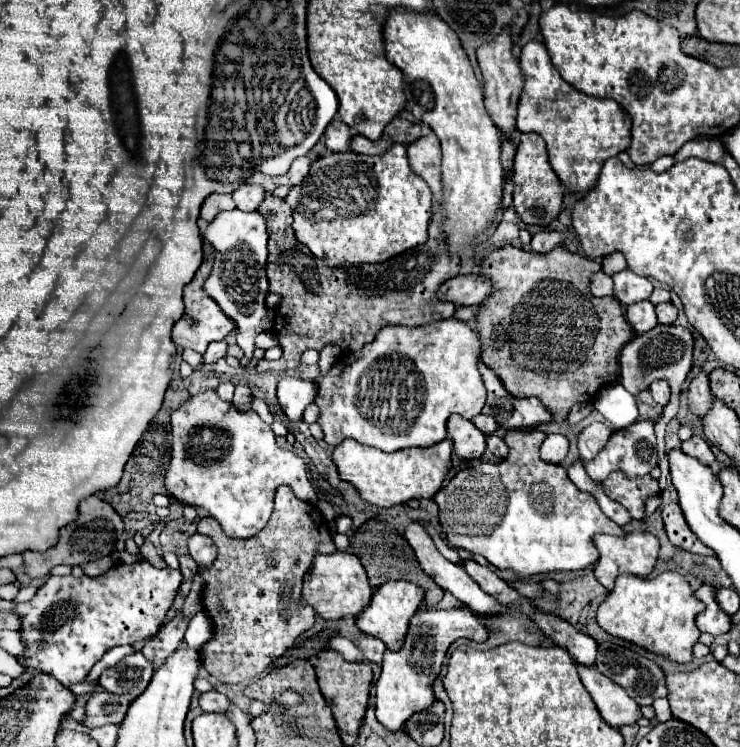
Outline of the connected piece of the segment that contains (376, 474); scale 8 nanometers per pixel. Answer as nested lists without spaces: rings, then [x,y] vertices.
[[[446,438],[428,448],[406,448],[386,454],[376,448],[366,448],[356,440],[344,440],[334,448],[332,460],[340,478],[352,484],[364,502],[380,508],[392,508],[412,498],[432,498],[440,490],[448,474],[448,462],[452,460],[452,442]]]

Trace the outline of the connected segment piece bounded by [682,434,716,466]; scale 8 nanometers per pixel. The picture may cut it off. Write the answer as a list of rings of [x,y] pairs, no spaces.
[[[694,434],[690,440],[682,442],[682,452],[688,454],[688,456],[698,458],[700,462],[704,462],[704,464],[708,464],[708,466],[716,460],[714,454],[712,454],[712,450],[710,450],[710,446],[708,446],[708,442],[706,442],[702,436],[696,436],[696,434]]]

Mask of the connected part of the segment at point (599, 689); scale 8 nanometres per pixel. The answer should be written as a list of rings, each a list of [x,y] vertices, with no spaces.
[[[578,664],[578,674],[584,688],[590,692],[602,720],[612,728],[634,724],[642,716],[640,706],[618,684],[600,674],[594,666],[588,668]]]

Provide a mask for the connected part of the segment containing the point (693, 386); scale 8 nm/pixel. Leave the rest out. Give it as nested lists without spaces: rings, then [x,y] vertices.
[[[700,372],[688,386],[688,408],[698,418],[704,418],[704,414],[708,414],[708,408],[712,408],[712,400],[714,396],[708,386],[708,376]]]

